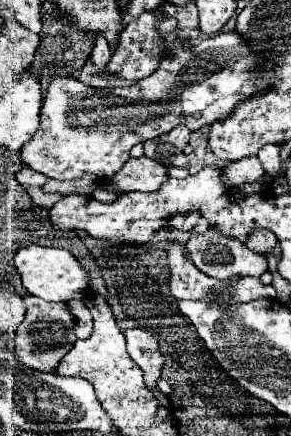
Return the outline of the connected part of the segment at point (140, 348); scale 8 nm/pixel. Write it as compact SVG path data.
M140 328L124 330L124 336L128 342L128 354L134 358L134 362L144 372L146 384L150 384L150 388L156 390L160 406L168 406L168 398L156 388L156 380L158 380L160 368L164 364L164 358L162 358L162 352L158 350L156 338L152 334L140 330Z

